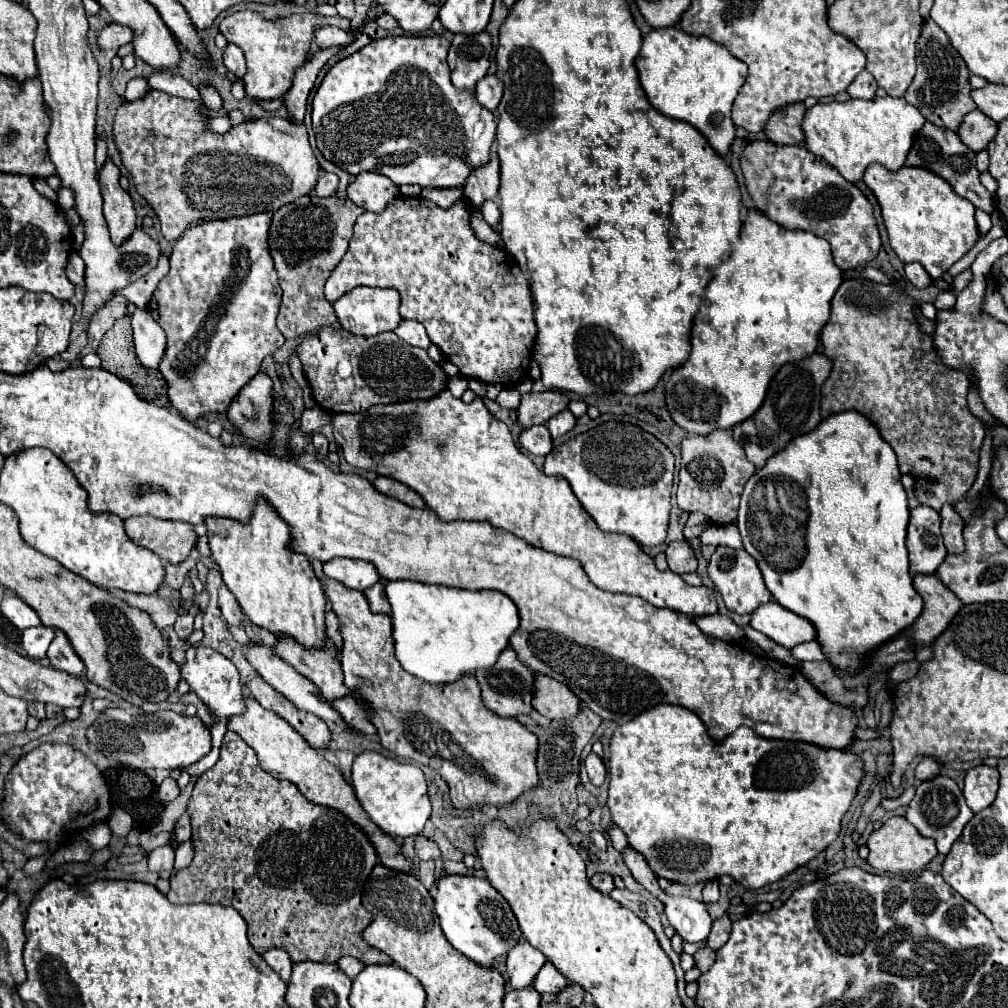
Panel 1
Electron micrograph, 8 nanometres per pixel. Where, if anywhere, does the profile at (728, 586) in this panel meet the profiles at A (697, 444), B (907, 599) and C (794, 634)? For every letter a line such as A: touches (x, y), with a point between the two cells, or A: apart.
A: apart
B: touches (760, 572)
C: touches (761, 605)

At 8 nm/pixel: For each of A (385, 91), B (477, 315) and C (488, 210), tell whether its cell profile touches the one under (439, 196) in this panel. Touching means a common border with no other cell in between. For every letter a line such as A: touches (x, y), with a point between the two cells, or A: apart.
A: touches (442, 187)
B: touches (439, 205)
C: apart

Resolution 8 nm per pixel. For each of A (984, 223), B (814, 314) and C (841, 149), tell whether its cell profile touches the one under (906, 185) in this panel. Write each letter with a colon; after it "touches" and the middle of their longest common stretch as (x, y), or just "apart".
A: touches (976, 223)
B: apart
C: touches (882, 165)

